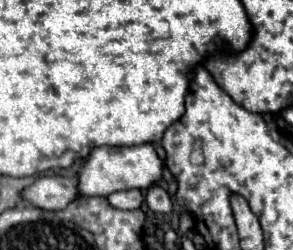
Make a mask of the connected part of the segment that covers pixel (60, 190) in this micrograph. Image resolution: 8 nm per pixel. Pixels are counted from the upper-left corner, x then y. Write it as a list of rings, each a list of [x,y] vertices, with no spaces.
[[[40,176],[20,194],[26,202],[42,210],[62,210],[76,196],[76,180],[64,176]]]

